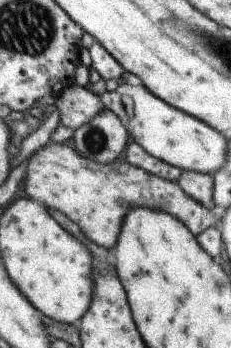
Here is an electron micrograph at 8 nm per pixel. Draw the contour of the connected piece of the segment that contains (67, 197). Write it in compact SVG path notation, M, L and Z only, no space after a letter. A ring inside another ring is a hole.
M54 142L42 145L28 159L23 176L24 192L27 197L41 203L46 208L51 208L65 215L68 220L79 227L82 235L90 243L94 243L98 247L104 247L104 249L114 247L114 243L118 239L118 233L120 233L120 227L122 227L122 219L124 219L126 211L130 211L132 207L146 207L146 209L152 209L152 211L170 213L194 237L208 229L215 218L206 207L202 207L202 203L196 203L190 195L186 195L177 181L160 179L160 177L150 175L150 173L146 173L146 171L142 171L142 169L138 169L133 165L128 165L124 161L98 163L82 157L76 150L68 147L68 145Z

